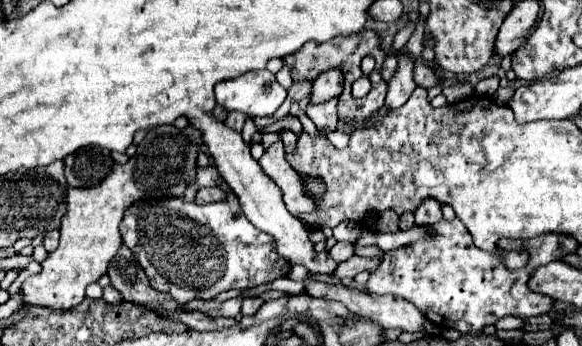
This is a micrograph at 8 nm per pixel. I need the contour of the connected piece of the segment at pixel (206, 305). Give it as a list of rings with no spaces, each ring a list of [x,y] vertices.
[[[238,295],[238,297],[228,299],[228,301],[224,301],[224,303],[194,299],[194,301],[190,301],[188,305],[184,305],[184,309],[198,309],[198,311],[208,313],[210,317],[236,317],[236,315],[240,313],[240,307],[242,307],[242,301],[244,301],[244,299],[246,299],[244,295]]]

